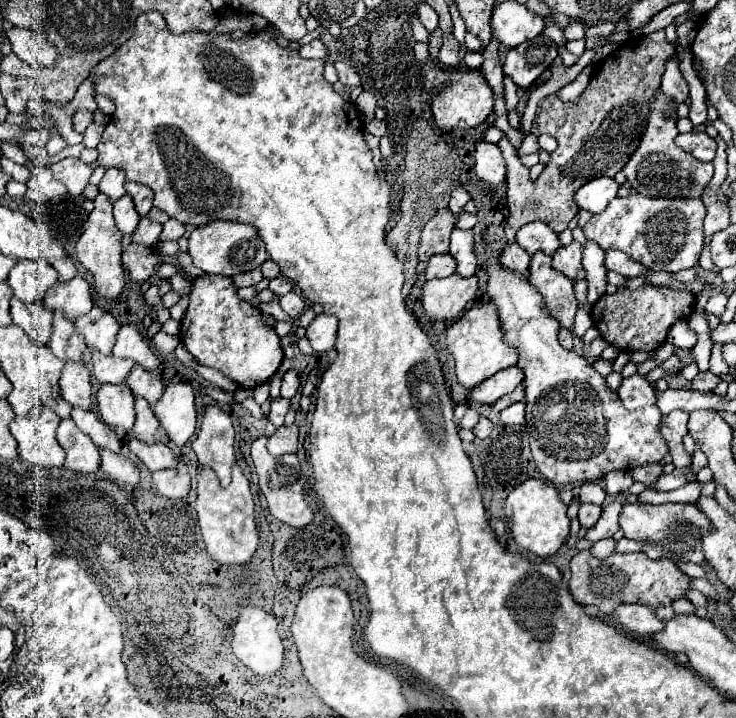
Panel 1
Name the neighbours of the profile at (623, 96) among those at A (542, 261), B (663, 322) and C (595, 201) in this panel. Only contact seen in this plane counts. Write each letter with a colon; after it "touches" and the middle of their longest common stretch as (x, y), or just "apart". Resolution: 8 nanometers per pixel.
A: apart
B: apart
C: touches (583, 184)

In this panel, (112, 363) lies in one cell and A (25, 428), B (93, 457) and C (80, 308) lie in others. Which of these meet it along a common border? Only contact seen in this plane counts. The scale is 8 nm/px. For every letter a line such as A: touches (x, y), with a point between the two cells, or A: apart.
A: apart
B: apart
C: apart

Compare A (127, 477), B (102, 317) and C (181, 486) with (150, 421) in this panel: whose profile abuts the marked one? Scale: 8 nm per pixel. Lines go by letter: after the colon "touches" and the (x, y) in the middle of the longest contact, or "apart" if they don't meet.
A: apart
B: apart
C: apart

